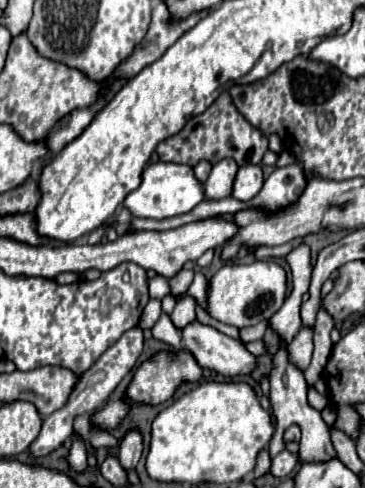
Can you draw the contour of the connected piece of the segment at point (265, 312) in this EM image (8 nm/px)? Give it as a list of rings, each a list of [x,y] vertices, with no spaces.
[[[255,260],[241,266],[225,264],[209,282],[207,310],[215,320],[237,328],[253,326],[261,320],[271,320],[271,316],[285,302],[285,282],[285,270],[273,260]]]

